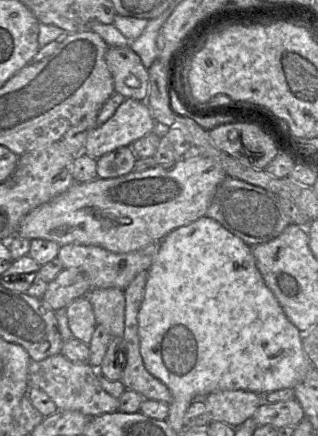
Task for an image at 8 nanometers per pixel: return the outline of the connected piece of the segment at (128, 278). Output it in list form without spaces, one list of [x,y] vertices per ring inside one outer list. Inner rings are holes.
[[[153,243],[137,251],[117,254],[95,245],[68,244],[60,246],[57,258],[64,269],[77,268],[83,272],[91,290],[114,287],[124,291],[140,272],[149,270],[158,249],[159,243]]]

